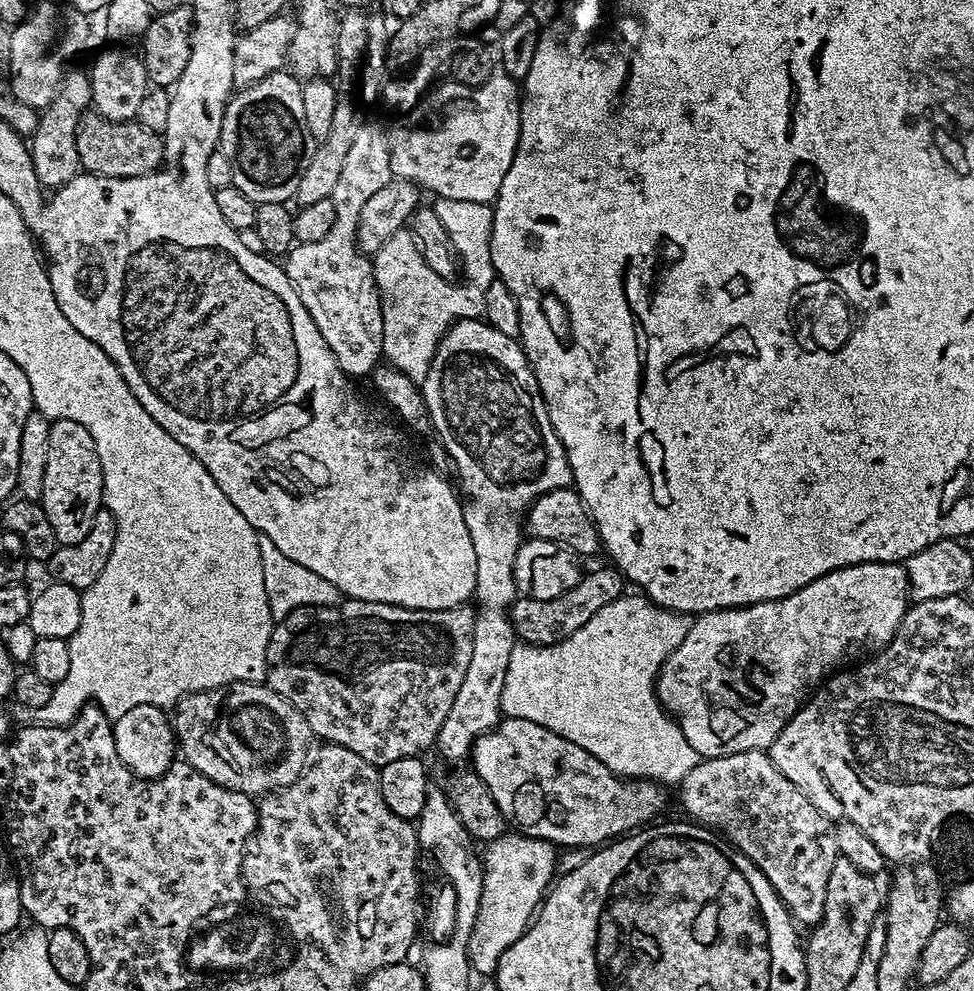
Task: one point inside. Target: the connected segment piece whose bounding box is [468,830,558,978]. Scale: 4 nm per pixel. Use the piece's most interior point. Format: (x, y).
(518, 869)

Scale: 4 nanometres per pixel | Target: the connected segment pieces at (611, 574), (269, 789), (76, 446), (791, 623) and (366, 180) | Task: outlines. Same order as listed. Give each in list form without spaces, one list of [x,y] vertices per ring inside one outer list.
[[[615,567],[596,568],[585,571],[584,577],[566,594],[558,594],[558,598],[543,600],[542,598],[530,598],[529,596],[520,596],[513,602],[510,609],[512,625],[516,627],[517,637],[526,644],[557,644],[574,630],[582,630],[602,606],[610,606],[625,591],[626,581]]]
[[[236,680],[232,684],[226,684],[223,688],[209,688],[206,692],[192,692],[190,695],[182,697],[174,705],[174,731],[178,752],[182,757],[183,763],[194,766],[194,770],[198,770],[198,774],[206,774],[206,778],[210,778],[210,782],[214,782],[218,786],[226,786],[235,792],[245,792],[253,798],[260,798],[265,794],[278,792],[280,789],[293,784],[304,772],[304,769],[308,767],[310,763],[308,747],[314,743],[314,737],[310,726],[306,722],[306,718],[302,718],[302,714],[298,714],[298,710],[294,710],[294,706],[290,706],[290,702],[286,702],[286,698],[282,698],[282,694],[278,694],[273,688],[269,688],[267,683],[251,684],[241,680]]]
[[[53,420],[50,423],[50,446],[46,454],[46,479],[42,481],[42,494],[39,504],[46,510],[46,518],[50,518],[50,526],[54,529],[57,545],[82,542],[94,522],[94,514],[102,507],[104,499],[104,475],[102,462],[98,458],[98,450],[94,446],[94,438],[90,438],[90,430],[78,422],[69,420]]]
[[[897,562],[895,564],[855,564],[849,568],[839,568],[806,586],[802,586],[797,592],[781,600],[758,602],[750,604],[746,608],[723,608],[717,612],[705,612],[693,619],[690,634],[686,634],[682,646],[673,650],[666,658],[664,665],[660,667],[660,672],[656,675],[656,696],[660,699],[660,704],[665,712],[675,719],[682,734],[686,734],[686,742],[690,742],[690,746],[694,746],[694,750],[702,758],[738,754],[755,748],[767,750],[778,738],[778,734],[782,734],[786,722],[790,722],[804,701],[843,665],[840,663],[844,659],[852,660],[848,662],[856,662],[861,658],[867,658],[881,652],[896,637],[902,618],[907,614],[909,607],[908,569],[903,563]]]
[[[372,122],[358,130],[356,141],[342,166],[342,175],[334,185],[334,226],[319,242],[296,244],[282,260],[284,273],[290,278],[302,306],[314,318],[314,326],[326,338],[338,366],[353,378],[371,377],[384,355],[382,306],[376,285],[374,264],[356,244],[358,214],[362,205],[394,177],[390,170],[389,133],[375,128]]]

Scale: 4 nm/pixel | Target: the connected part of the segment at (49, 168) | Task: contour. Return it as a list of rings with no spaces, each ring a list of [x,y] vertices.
[[[65,71],[64,80],[56,97],[48,103],[48,107],[39,113],[36,130],[30,137],[34,174],[38,174],[40,187],[55,190],[70,182],[70,178],[81,175],[82,169],[78,158],[78,142],[76,135],[80,122],[84,119],[92,103],[92,77],[87,71]]]

